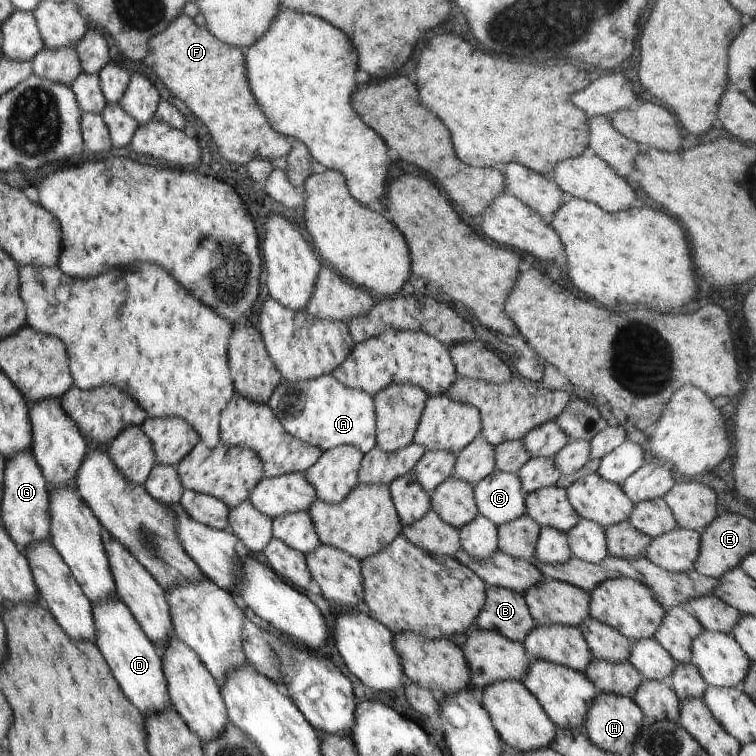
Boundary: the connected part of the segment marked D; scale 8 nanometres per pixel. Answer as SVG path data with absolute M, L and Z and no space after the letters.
M116 594L107 601L92 605L97 634L95 645L101 649L126 698L146 717L169 709L171 703L162 656L136 622L126 603Z

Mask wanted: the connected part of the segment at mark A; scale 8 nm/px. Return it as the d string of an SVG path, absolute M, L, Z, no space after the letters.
M323 374L309 381L282 380L267 405L288 434L317 446L322 452L340 445L352 445L365 455L376 446L373 396L363 390L344 386L331 374Z

